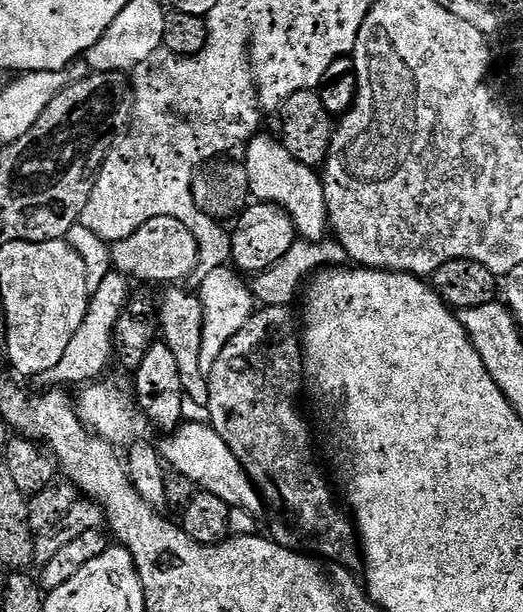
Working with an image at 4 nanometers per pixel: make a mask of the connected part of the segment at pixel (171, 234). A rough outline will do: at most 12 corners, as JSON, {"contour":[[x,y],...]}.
{"contour":[[153,217],[111,247],[131,281],[179,285],[198,264],[193,233]]}

